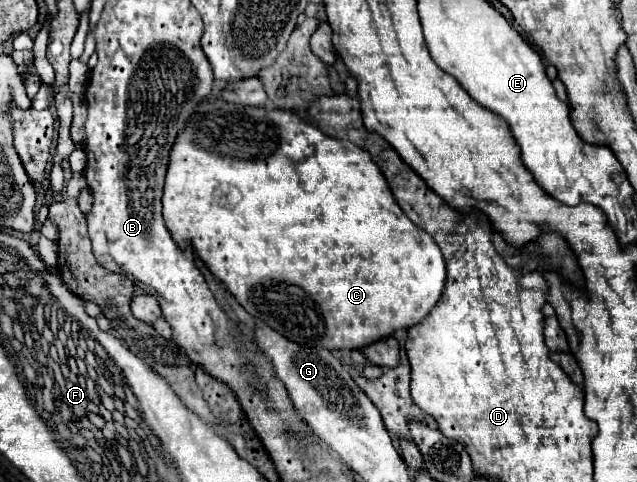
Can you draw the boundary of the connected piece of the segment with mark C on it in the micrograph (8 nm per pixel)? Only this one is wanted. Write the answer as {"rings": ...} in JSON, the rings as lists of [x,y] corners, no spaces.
{"rings":[[[219,95],[203,99],[187,127],[179,133],[177,143],[173,145],[173,151],[169,155],[163,191],[163,217],[173,239],[179,245],[189,243],[205,261],[209,271],[227,285],[231,295],[243,305],[249,315],[305,347],[321,345],[329,351],[361,349],[371,341],[391,335],[395,329],[409,329],[421,323],[421,319],[429,315],[429,309],[433,309],[433,305],[441,299],[441,293],[445,289],[447,273],[441,249],[433,243],[433,237],[427,231],[421,231],[413,221],[409,221],[401,207],[395,203],[393,195],[389,193],[389,185],[379,167],[371,161],[371,155],[349,141],[339,141],[335,137],[325,135],[317,127],[301,121],[295,113],[277,109],[273,105],[257,109],[231,105]]]}

